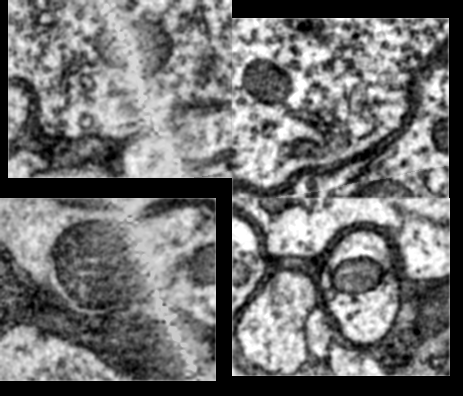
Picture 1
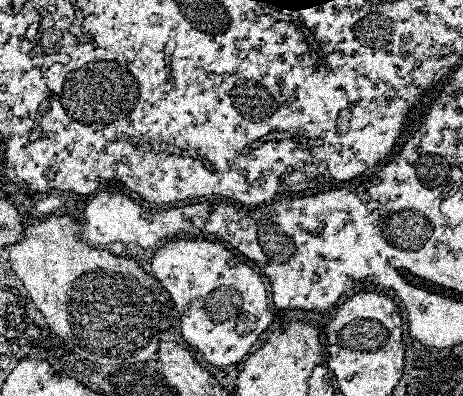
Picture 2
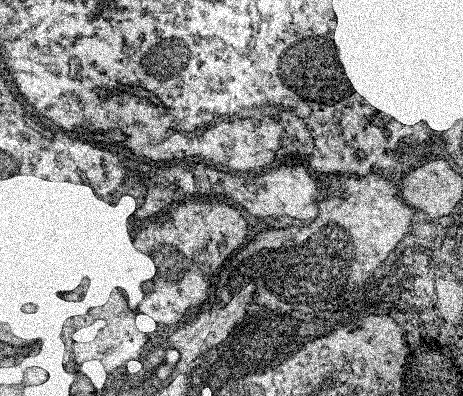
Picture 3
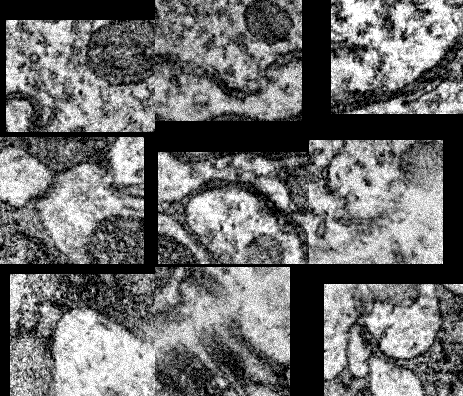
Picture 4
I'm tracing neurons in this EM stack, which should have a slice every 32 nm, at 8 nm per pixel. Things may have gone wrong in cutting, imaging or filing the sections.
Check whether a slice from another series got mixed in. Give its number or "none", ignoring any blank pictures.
none

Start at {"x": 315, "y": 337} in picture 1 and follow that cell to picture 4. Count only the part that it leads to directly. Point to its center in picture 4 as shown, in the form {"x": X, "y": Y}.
{"x": 357, "y": 351}

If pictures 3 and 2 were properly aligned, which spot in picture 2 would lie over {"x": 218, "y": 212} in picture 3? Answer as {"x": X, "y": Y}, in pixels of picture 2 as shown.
{"x": 182, "y": 246}

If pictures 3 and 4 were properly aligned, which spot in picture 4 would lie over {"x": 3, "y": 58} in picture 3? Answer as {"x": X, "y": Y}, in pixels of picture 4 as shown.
{"x": 459, "y": 24}

